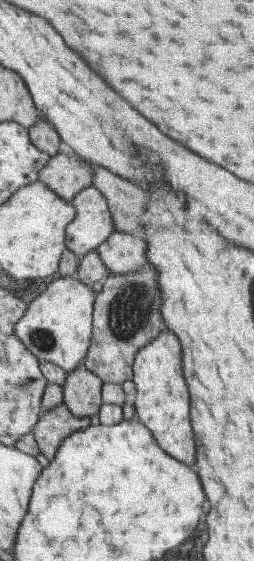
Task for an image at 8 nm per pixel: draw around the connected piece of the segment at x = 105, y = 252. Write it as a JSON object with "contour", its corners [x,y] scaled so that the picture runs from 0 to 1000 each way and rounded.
{"contour":[[[453,414],[382,446],[437,490],[488,492],[567,481],[587,472],[583,435],[559,421]]]}

